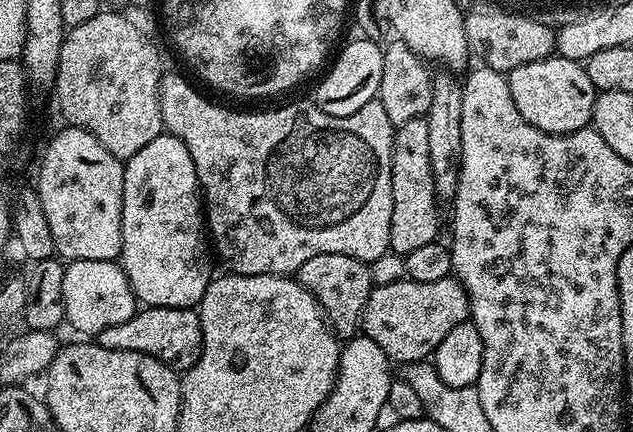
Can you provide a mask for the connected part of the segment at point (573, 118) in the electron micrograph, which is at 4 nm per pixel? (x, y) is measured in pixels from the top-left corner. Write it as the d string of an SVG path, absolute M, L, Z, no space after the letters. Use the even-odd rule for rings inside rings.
M566 58L538 59L532 63L522 63L522 67L514 67L506 76L510 83L510 95L514 95L514 104L517 105L518 112L522 114L522 119L538 127L538 131L573 133L592 125L592 112L598 91L594 83L590 83L588 70L581 62Z

